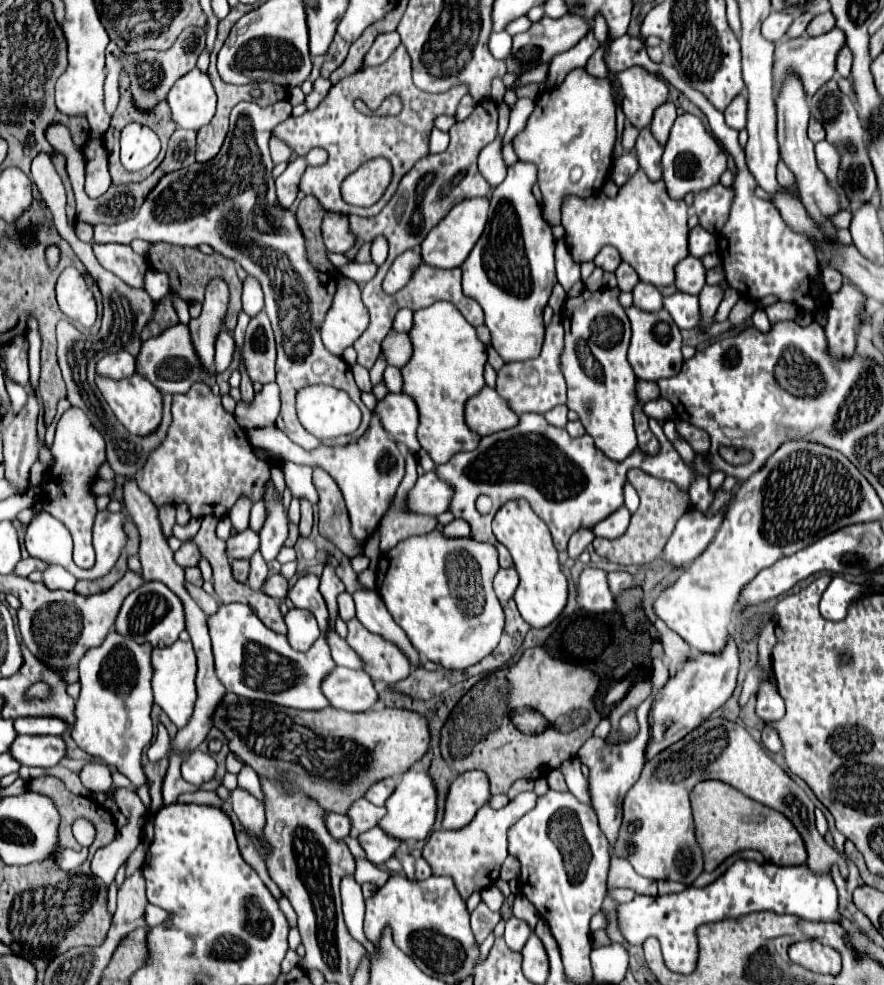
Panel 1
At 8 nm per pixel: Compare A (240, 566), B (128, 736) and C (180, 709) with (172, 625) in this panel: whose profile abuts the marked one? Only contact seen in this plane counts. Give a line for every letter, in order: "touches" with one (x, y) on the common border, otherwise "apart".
A: apart
B: touches (132, 639)
C: touches (165, 646)

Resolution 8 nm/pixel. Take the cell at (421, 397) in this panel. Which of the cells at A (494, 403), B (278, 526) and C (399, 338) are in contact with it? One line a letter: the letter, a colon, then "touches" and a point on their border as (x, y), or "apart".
A: touches (464, 410)
B: apart
C: touches (411, 351)

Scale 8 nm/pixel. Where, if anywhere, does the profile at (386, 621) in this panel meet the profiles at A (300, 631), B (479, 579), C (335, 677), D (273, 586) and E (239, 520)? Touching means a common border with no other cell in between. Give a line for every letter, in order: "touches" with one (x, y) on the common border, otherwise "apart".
A: apart
B: touches (398, 624)
C: apart
D: apart
E: apart

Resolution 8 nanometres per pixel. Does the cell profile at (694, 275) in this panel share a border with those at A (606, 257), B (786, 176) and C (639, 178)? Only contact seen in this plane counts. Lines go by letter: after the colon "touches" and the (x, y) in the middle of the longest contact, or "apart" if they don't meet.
A: apart
B: apart
C: touches (674, 268)

